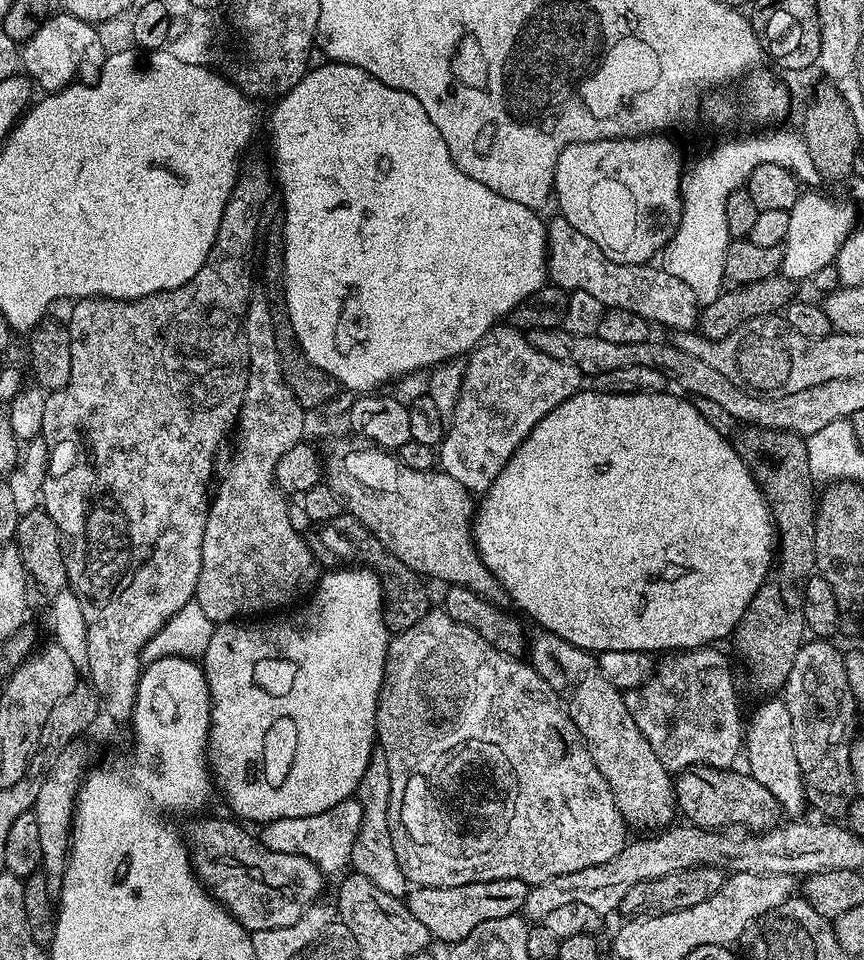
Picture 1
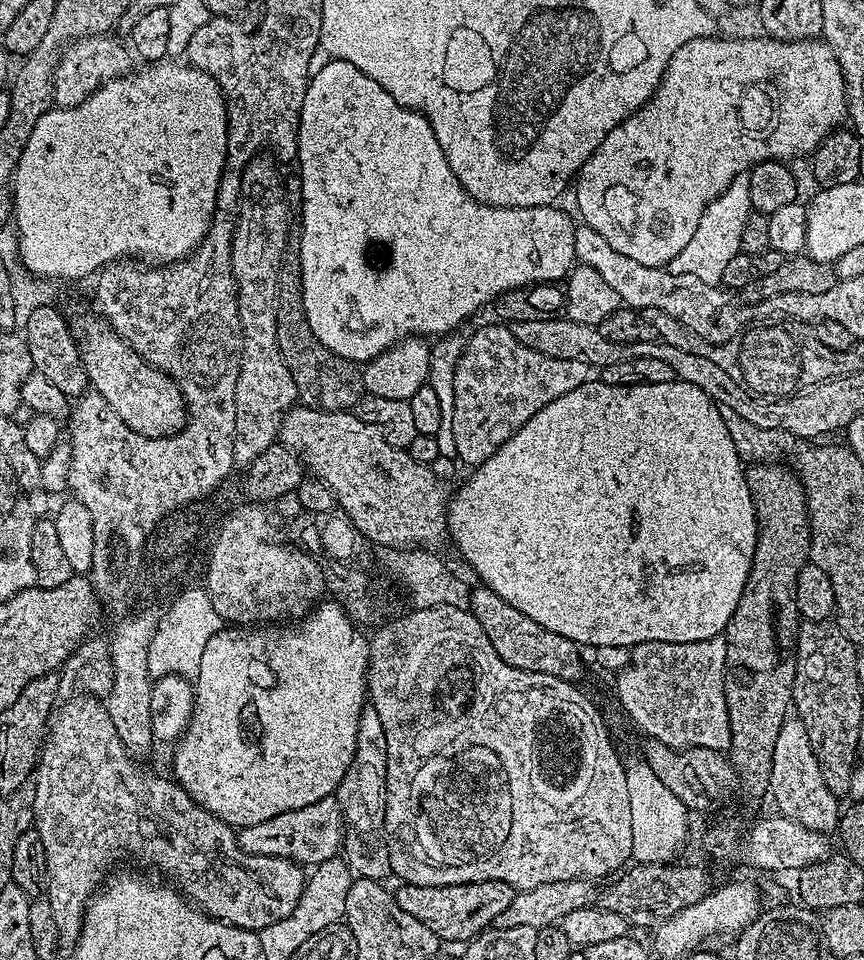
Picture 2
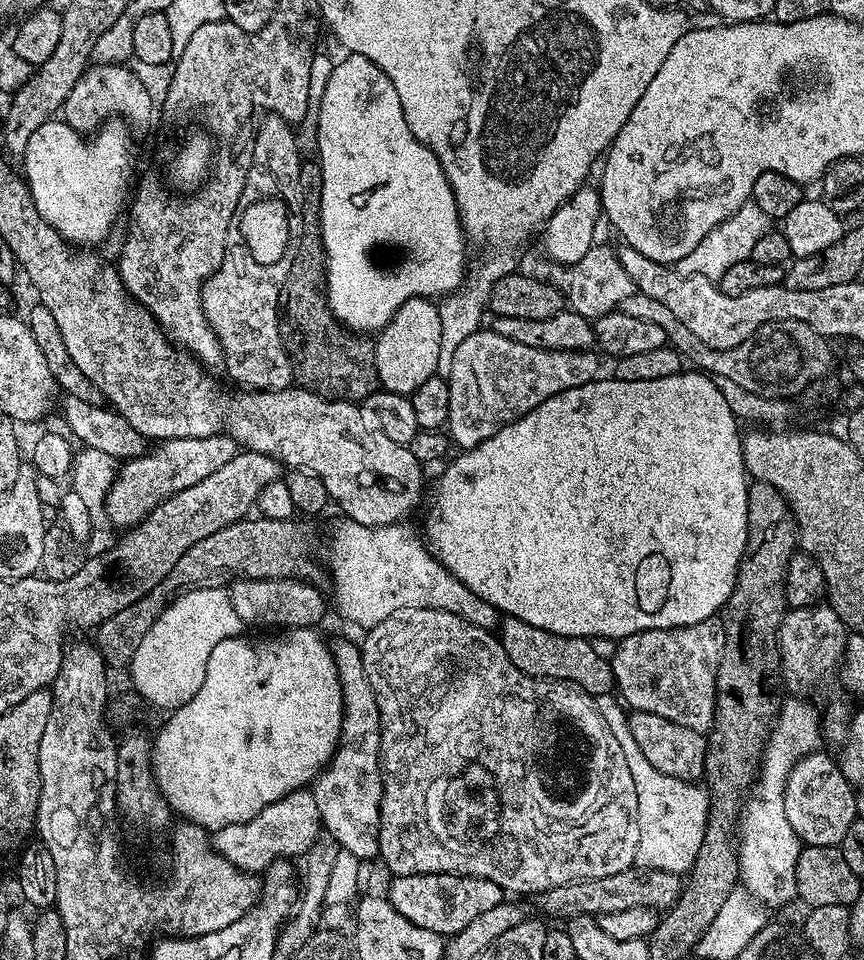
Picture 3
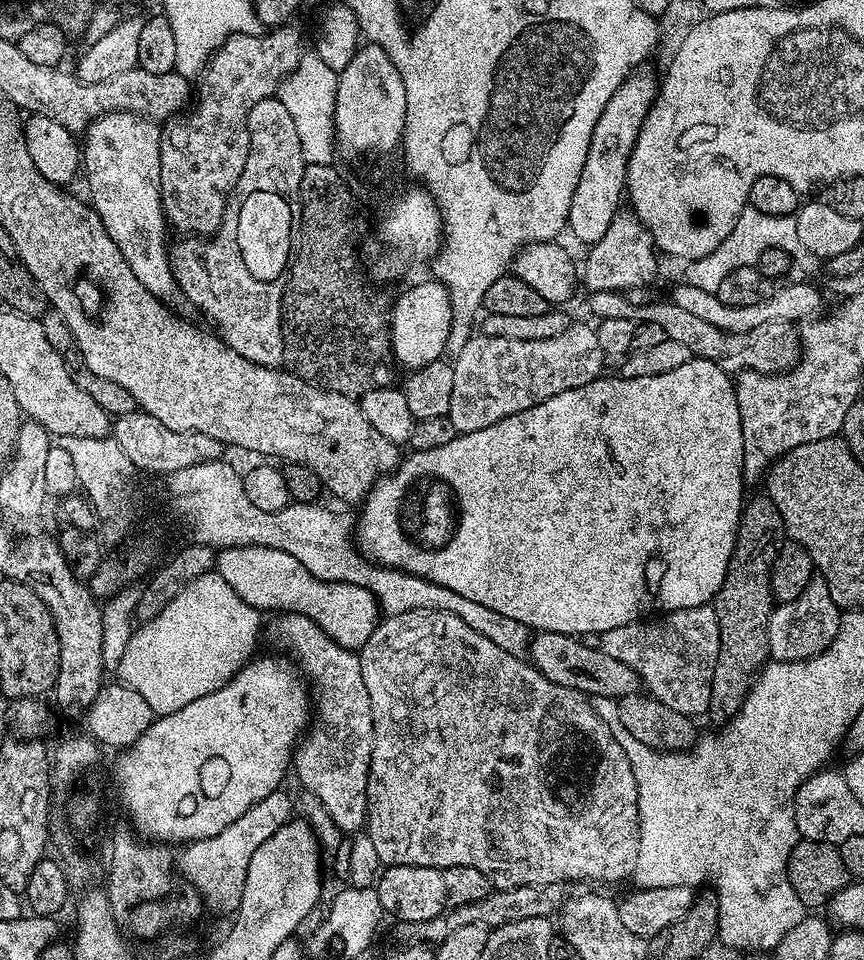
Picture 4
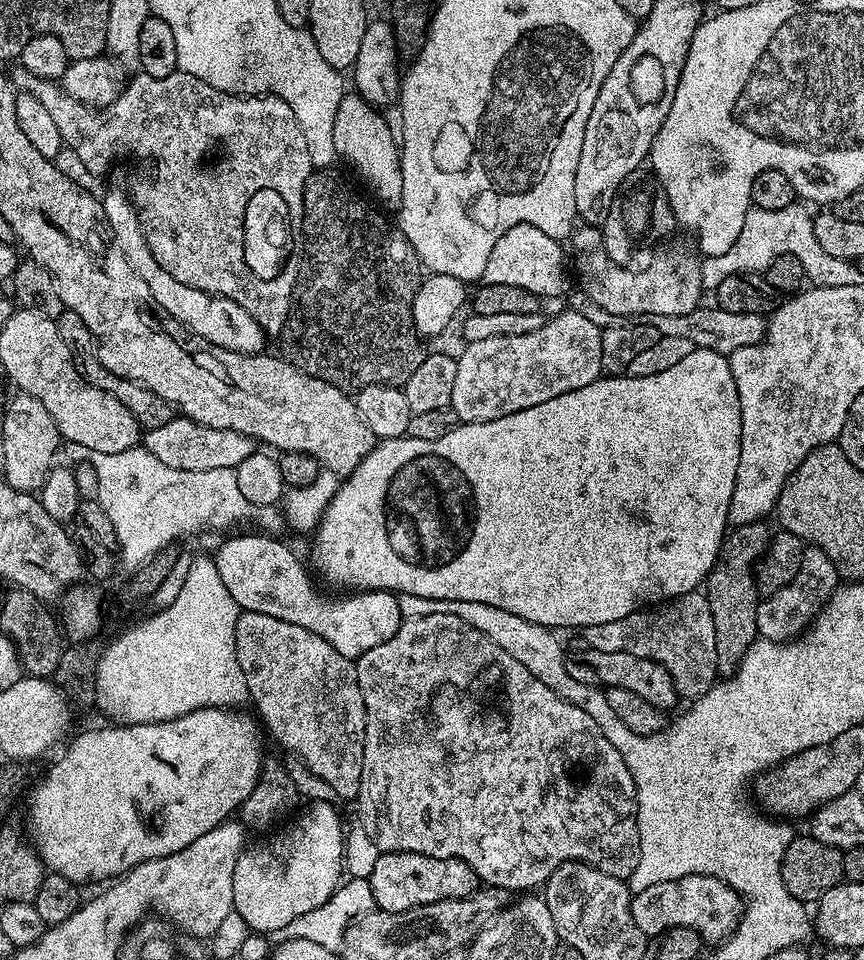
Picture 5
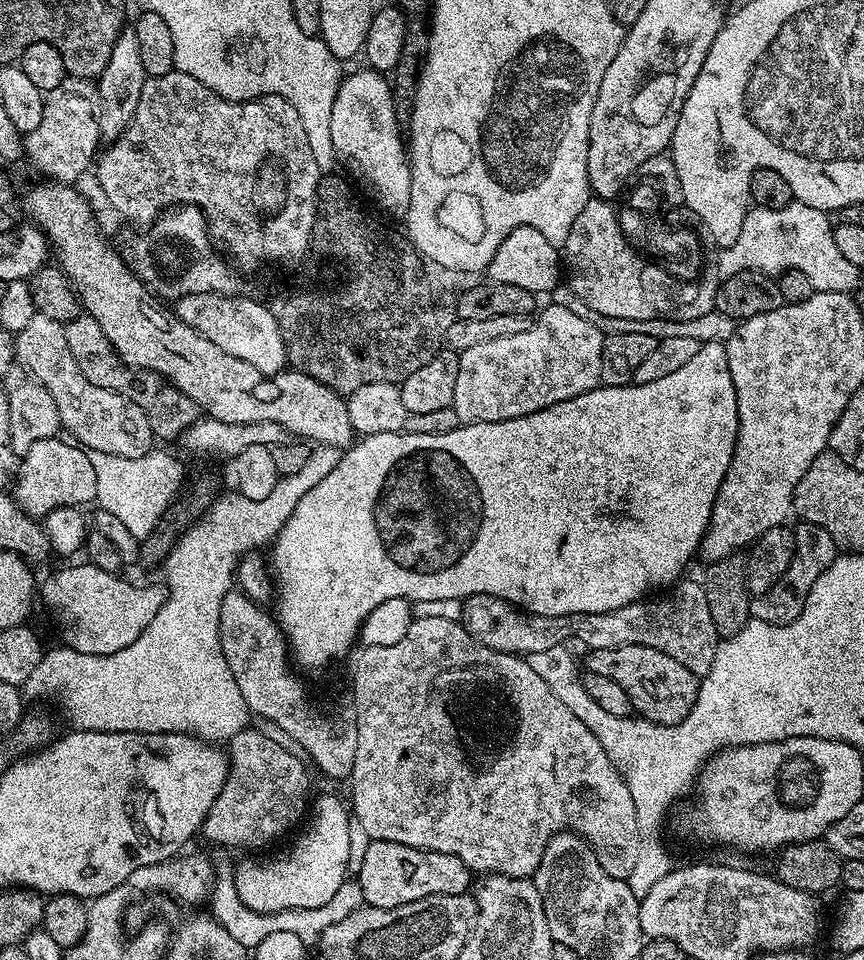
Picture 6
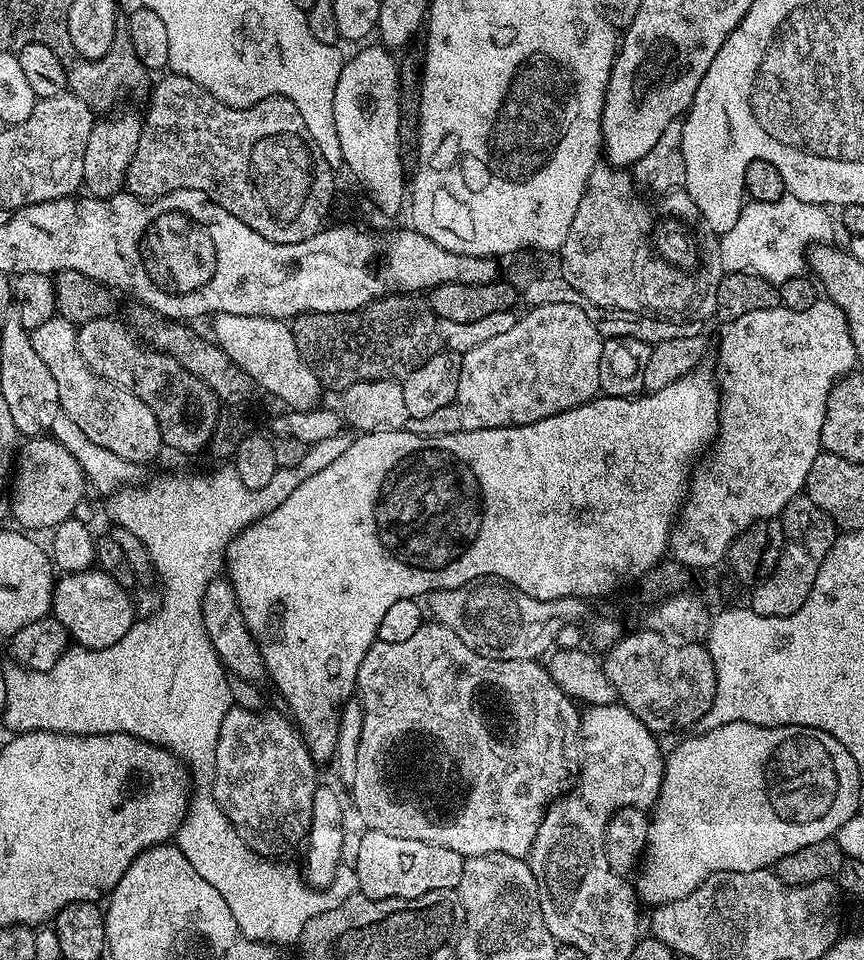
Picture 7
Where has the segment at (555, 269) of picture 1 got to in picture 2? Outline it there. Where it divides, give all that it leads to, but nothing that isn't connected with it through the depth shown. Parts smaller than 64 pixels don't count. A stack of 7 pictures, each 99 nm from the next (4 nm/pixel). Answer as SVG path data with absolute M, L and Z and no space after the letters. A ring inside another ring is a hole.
M577 227L574 250L579 263L598 270L598 274L602 274L602 278L606 278L606 282L614 286L621 305L637 310L662 310L662 314L678 318L682 326L686 326L706 342L724 344L734 338L737 324L744 320L745 312L734 310L733 297L723 287L702 282L702 278L694 278L694 274L674 274L667 267L642 266L642 262L634 262L634 258L618 254L618 250L614 250L614 246L610 246L606 238L602 238L602 234L598 234L593 228Z

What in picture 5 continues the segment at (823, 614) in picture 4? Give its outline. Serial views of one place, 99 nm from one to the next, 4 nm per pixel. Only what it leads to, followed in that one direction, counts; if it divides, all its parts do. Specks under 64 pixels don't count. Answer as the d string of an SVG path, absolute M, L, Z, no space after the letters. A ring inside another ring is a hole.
M805 547L802 554L802 570L782 586L774 594L761 599L756 611L756 631L765 640L773 640L779 644L787 644L790 640L804 635L811 628L819 612L832 597L838 587L838 573L834 562L826 558L821 548Z

